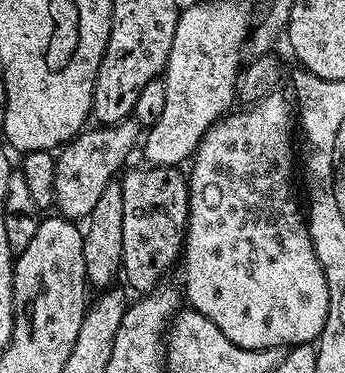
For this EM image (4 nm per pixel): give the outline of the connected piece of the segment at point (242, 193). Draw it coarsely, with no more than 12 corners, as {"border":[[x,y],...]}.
{"border":[[292,101],[190,161],[181,288],[254,352],[318,341]]}

